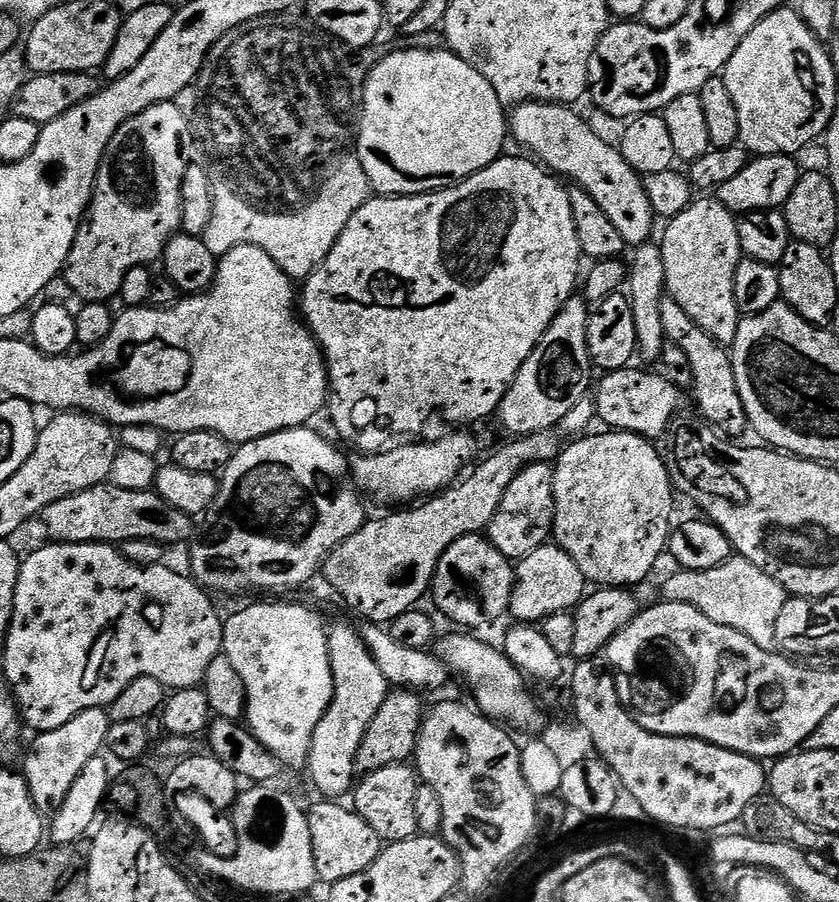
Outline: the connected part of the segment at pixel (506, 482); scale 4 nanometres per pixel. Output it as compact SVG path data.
M551 431L509 439L509 444L486 457L484 464L477 463L472 473L469 471L451 488L425 499L419 506L409 507L412 508L409 512L396 512L381 520L369 519L324 559L322 580L324 576L325 582L354 611L365 616L365 621L391 625L402 614L413 611L423 596L425 599L429 595L442 554L458 538L475 536L487 529L502 502L502 494L506 494L516 475L526 466L552 464L559 457L562 451L559 438Z

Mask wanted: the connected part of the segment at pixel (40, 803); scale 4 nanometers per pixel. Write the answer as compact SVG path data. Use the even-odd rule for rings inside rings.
M91 708L70 718L66 726L58 726L58 730L42 732L35 737L36 741L24 760L22 775L28 783L30 798L40 813L55 814L62 802L66 802L66 794L70 794L70 786L74 786L78 774L82 774L86 762L101 755L108 739L109 723L110 716L105 709Z

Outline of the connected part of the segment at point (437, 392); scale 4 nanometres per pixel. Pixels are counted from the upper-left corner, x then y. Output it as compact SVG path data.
M507 156L495 160L462 183L451 188L441 188L439 192L425 192L423 196L370 198L352 215L346 230L342 230L338 242L334 242L328 257L303 281L302 291L298 296L298 308L304 323L324 351L324 360L328 363L326 412L327 415L332 415L332 424L336 427L337 434L350 447L357 448L357 453L375 454L385 451L401 438L423 437L420 435L423 434L424 427L439 412L446 423L456 424L452 426L472 426L468 424L486 419L491 412L493 415L499 409L502 398L506 398L518 370L522 370L522 362L530 358L538 342L542 342L550 322L554 322L560 307L577 291L578 281L582 276L582 253L569 189L564 189L565 185L555 175L545 171L539 163L531 159L519 160L516 156Z

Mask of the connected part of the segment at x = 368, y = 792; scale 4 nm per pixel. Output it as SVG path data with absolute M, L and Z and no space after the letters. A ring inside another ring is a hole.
M411 763L391 764L367 773L355 785L354 810L364 819L366 826L378 834L382 842L393 844L410 840L418 833L418 814L414 810L414 794L418 787L418 773Z

